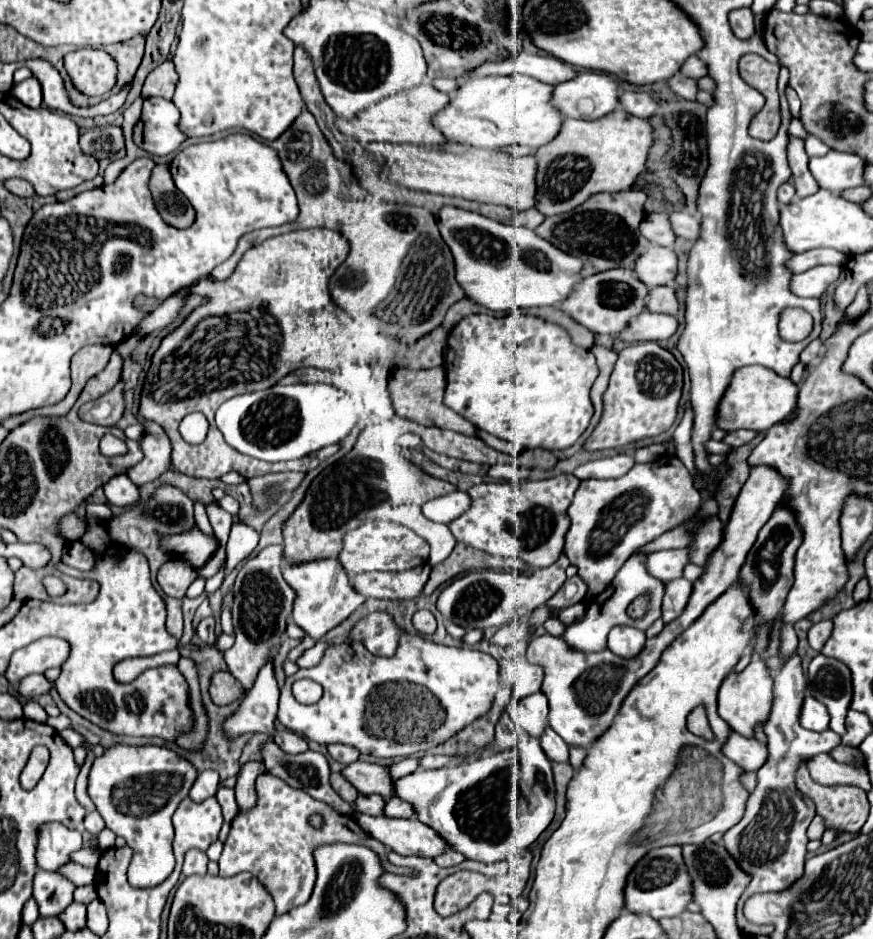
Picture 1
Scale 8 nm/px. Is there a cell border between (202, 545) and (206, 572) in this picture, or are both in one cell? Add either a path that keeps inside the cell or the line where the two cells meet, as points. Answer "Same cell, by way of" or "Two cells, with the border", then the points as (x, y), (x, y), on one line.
Two cells, with the border (197, 569), (203, 567), (203, 565), (210, 559), (210, 556), (212, 556), (212, 554), (214, 554), (214, 552), (218, 549), (218, 546), (220, 544)

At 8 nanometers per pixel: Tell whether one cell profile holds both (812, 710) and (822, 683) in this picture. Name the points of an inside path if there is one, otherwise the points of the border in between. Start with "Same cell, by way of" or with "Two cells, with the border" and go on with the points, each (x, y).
Two cells, with the border (806, 694), (812, 695), (814, 698), (816, 698), (816, 700), (819, 700), (828, 709), (831, 718), (829, 725), (830, 732)

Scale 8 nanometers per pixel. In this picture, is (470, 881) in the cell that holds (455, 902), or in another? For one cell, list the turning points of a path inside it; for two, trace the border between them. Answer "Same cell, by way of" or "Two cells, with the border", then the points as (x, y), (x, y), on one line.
Same cell, by way of (458, 891)

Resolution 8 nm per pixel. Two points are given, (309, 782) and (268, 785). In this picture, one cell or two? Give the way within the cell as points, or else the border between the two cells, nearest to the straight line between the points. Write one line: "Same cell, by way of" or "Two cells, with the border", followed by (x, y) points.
Two cells, with the border (267, 773), (276, 776), (276, 778), (281, 778), (292, 788), (306, 792), (313, 799), (329, 804), (329, 807), (332, 807), (340, 814), (353, 815)

